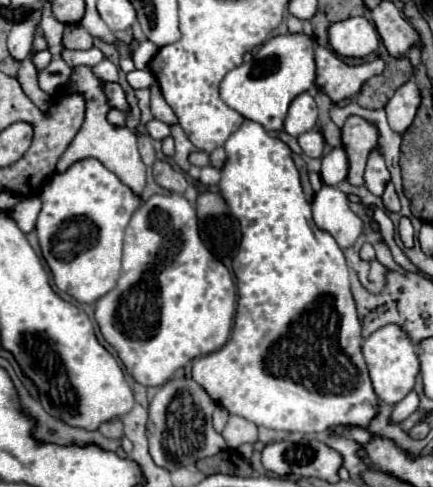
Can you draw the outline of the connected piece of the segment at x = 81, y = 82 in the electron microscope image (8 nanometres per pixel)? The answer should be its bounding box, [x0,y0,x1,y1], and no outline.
[56,67,146,193]

